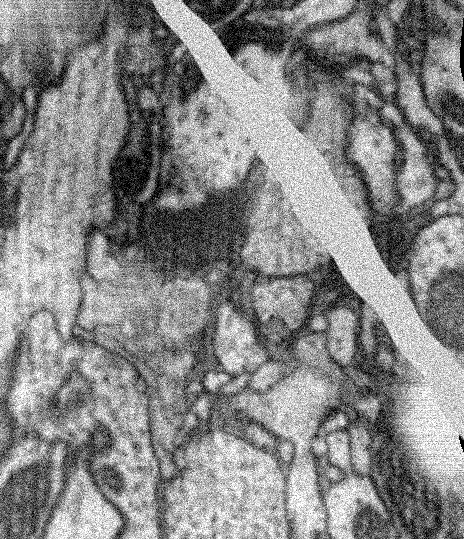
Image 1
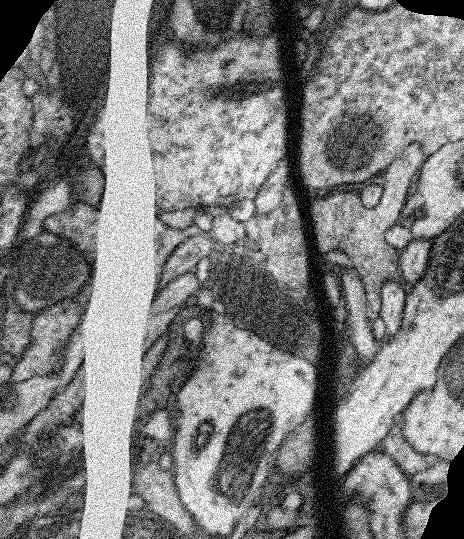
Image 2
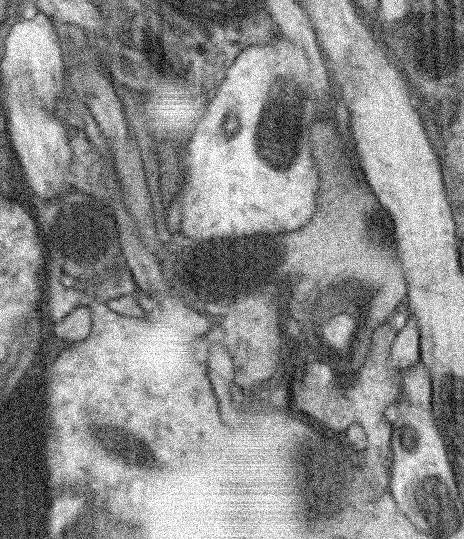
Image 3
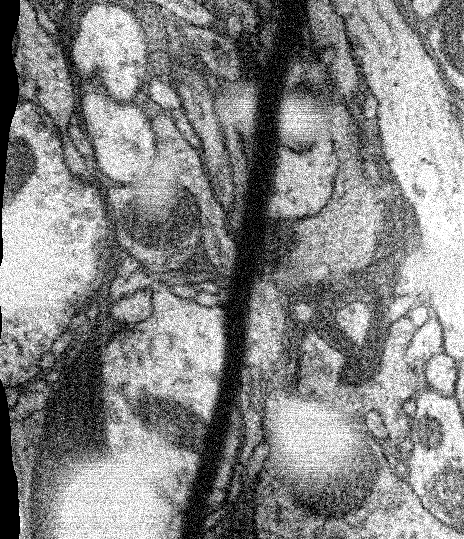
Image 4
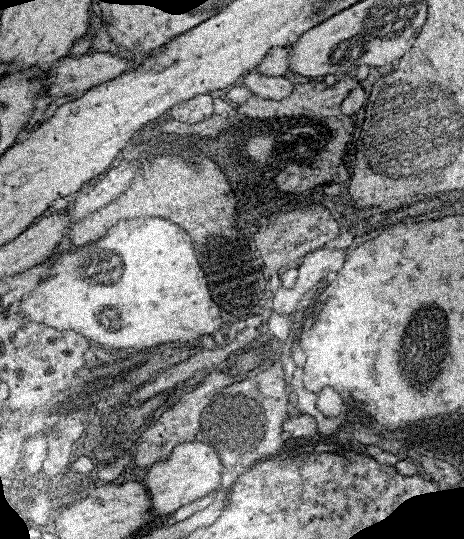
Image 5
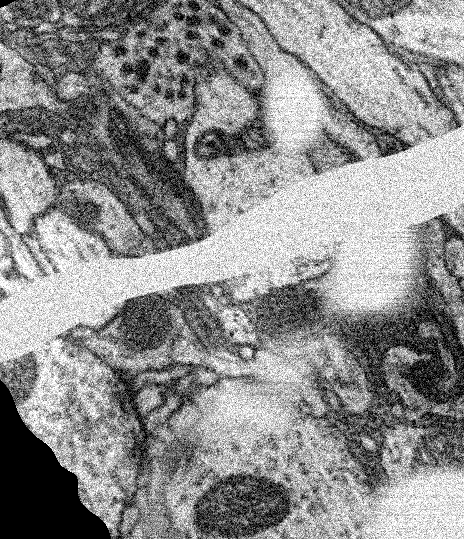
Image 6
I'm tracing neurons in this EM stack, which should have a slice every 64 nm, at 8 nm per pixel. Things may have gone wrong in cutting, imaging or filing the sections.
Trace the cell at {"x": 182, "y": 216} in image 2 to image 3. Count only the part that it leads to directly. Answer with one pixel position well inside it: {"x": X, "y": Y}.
{"x": 123, "y": 306}

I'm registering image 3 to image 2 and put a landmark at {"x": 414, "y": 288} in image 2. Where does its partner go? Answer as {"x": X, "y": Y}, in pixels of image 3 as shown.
{"x": 425, "y": 369}

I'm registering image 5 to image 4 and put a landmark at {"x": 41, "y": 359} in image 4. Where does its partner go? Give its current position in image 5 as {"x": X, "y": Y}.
{"x": 408, "y": 475}

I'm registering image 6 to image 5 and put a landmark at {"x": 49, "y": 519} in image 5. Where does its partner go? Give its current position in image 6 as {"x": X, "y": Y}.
{"x": 3, "y": 110}

